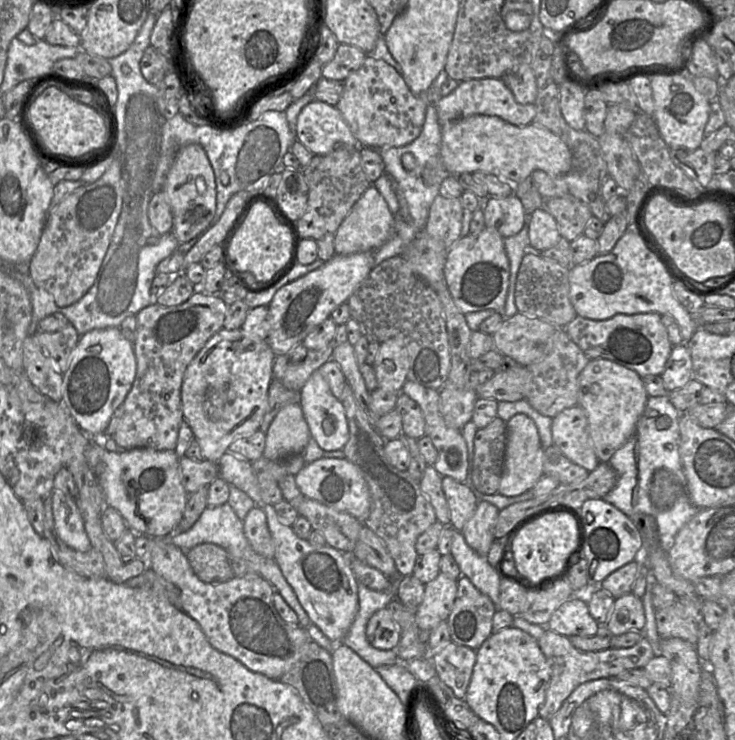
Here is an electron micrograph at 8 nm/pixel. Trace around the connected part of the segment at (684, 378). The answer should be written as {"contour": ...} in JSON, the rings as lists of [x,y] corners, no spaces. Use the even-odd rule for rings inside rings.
{"contour":[[[686,344],[673,346],[661,377],[668,392],[692,380],[692,360]]]}

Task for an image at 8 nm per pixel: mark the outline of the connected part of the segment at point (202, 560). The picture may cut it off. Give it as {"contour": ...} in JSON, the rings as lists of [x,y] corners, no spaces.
{"contour":[[[198,544],[186,556],[196,576],[205,583],[219,584],[235,577],[228,552],[216,544]]]}

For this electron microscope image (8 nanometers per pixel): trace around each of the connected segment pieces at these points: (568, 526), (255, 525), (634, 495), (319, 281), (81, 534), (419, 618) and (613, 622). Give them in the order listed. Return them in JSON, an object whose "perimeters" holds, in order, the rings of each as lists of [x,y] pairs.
{"perimeters":[[[[554,513],[524,526],[516,533],[511,533],[505,553],[510,554],[517,572],[527,576],[540,585],[549,579],[561,578],[568,574],[577,560],[575,552],[580,538],[582,519],[567,513]]],[[[260,507],[251,509],[243,519],[246,539],[252,549],[266,559],[273,560],[275,546],[267,525],[267,516]]],[[[668,395],[648,397],[631,437],[608,462],[616,470],[618,480],[603,498],[626,514],[638,529],[641,516],[653,516],[660,542],[667,551],[679,530],[701,510],[690,499],[682,469],[678,424],[680,413]]],[[[373,251],[335,254],[321,268],[280,287],[268,304],[269,334],[266,341],[276,355],[301,344],[303,339],[332,312],[347,302],[374,267]]],[[[54,489],[50,499],[55,530],[59,538],[76,551],[92,550],[76,498],[69,492]]],[[[440,573],[425,584],[422,602],[414,609],[415,621],[421,631],[430,631],[445,622],[457,593],[457,579]]],[[[628,593],[618,598],[615,598],[607,622],[605,624],[599,624],[599,625],[604,626],[613,636],[613,635],[620,635],[629,631],[641,632],[644,629],[645,624],[646,624],[646,616],[642,599],[631,593]]]]}

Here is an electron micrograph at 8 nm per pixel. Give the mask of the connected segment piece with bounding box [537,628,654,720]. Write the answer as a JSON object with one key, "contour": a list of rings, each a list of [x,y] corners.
{"contour":[[[546,628],[543,635],[537,639],[537,643],[549,661],[552,671],[545,699],[538,710],[538,716],[545,720],[549,720],[559,710],[577,686],[593,680],[615,678],[624,671],[642,669],[654,657],[653,649],[645,638],[630,648],[608,648],[590,652],[578,650],[571,644],[568,637]]]}

